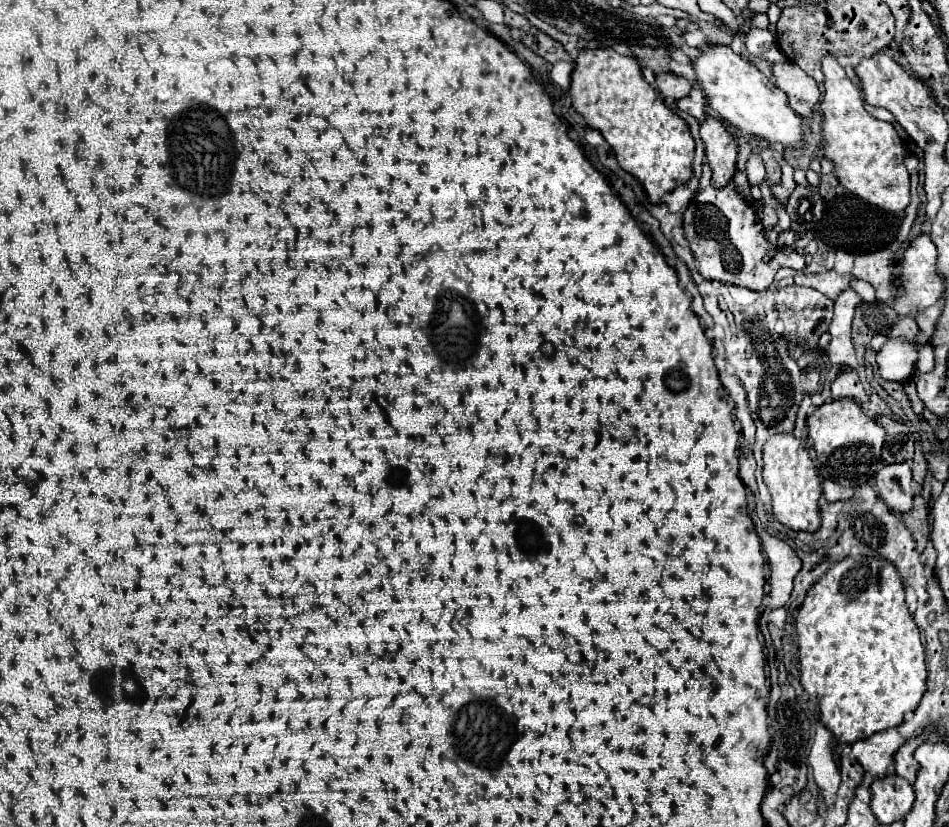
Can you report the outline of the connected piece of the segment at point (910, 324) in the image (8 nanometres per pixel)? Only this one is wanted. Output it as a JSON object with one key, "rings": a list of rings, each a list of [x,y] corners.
{"rings":[[[900,317],[900,321],[890,329],[888,335],[898,335],[898,337],[904,337],[904,339],[916,339],[918,335],[918,325],[914,319],[906,319],[906,317]]]}

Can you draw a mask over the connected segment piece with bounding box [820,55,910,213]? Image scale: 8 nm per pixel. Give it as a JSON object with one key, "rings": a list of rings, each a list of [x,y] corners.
{"rings":[[[832,55],[824,57],[822,73],[824,97],[820,107],[824,113],[824,155],[836,163],[838,181],[862,201],[888,213],[902,213],[910,203],[910,173],[904,165],[908,149],[898,131],[890,123],[878,121],[866,113],[864,99]]]}

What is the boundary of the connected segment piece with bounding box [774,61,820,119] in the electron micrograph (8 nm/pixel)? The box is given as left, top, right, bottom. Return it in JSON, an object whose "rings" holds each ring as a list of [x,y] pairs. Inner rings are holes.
{"rings":[[[782,63],[774,65],[776,85],[788,95],[790,107],[804,119],[812,119],[814,105],[820,99],[820,91],[814,79],[810,79],[798,65]]]}

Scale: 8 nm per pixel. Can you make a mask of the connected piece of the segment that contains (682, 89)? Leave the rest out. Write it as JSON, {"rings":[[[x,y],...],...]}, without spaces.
{"rings":[[[660,73],[656,75],[656,89],[662,93],[662,97],[670,97],[674,101],[682,99],[684,95],[690,95],[692,85],[674,73]]]}

